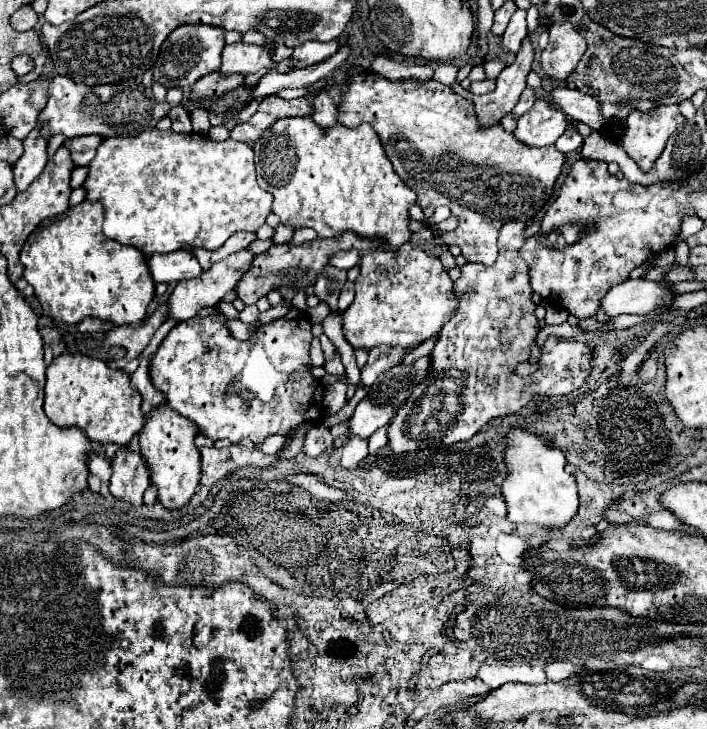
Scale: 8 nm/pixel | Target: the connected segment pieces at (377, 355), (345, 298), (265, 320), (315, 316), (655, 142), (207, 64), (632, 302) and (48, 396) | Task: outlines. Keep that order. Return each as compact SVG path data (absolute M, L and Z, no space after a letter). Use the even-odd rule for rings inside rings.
M389 346L373 348L369 352L369 358L367 358L365 366L361 368L361 384L365 388L369 388L383 372L401 364L407 350L411 350L411 348L389 348Z
M347 282L345 288L341 290L341 296L339 296L339 310L341 310L341 312L353 302L353 296L355 296L355 292L353 292L353 284Z
M278 304L265 312L261 312L258 321L260 324L265 325L286 316L287 312L289 312L289 309L284 307L282 304Z
M321 302L317 307L309 310L308 318L312 324L322 322L329 314L330 307L325 302Z
M657 106L649 112L631 112L625 120L621 120L621 132L615 134L615 142L637 162L643 172L653 168L657 156L661 156L667 138L685 122L679 106Z
M181 26L173 30L173 36L165 40L161 46L159 58L153 68L153 80L163 84L165 88L189 88L205 74L217 72L221 64L221 50L223 50L223 30L213 26Z
M627 280L609 288L609 292L601 298L599 312L607 314L609 318L621 314L647 314L657 306L669 304L673 294L661 288L657 282L649 280Z
M61 354L47 368L45 382L45 414L59 426L75 426L97 444L127 446L141 432L145 420L141 416L141 396L131 386L131 380L121 370L111 370L103 360L79 354Z

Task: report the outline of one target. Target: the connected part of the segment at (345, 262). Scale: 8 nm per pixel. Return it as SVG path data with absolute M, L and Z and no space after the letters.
M341 250L341 252L337 252L337 254L333 254L329 258L329 264L335 266L335 268L349 270L349 268L353 268L357 264L357 260L359 260L359 252L357 250Z

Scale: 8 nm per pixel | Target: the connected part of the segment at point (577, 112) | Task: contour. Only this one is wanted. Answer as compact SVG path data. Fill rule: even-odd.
M565 84L553 88L549 96L551 102L559 106L559 110L571 116L573 120L581 120L589 124L591 130L599 130L603 126L605 118L599 114L599 102L593 96L583 94L579 90L571 90Z

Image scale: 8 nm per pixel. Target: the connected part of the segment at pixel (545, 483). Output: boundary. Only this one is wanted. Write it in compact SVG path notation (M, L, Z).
M511 430L509 432L509 448L505 452L505 462L507 462L507 478L501 486L503 498L507 502L507 520L515 524L535 524L535 526L549 526L549 528L563 528L569 524L579 510L579 498L577 498L577 484L575 476L565 468L565 456L559 450L547 448L535 434L529 434L525 430Z

